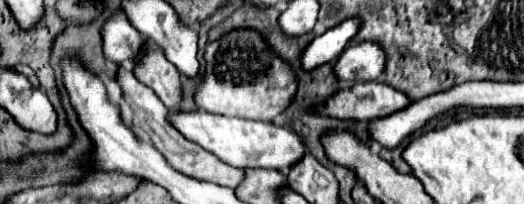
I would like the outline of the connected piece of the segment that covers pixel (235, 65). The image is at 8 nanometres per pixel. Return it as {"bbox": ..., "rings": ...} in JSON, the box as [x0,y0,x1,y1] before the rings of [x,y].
{"bbox":[195,30,295,120],"rings":[[[237,30],[205,48],[205,82],[197,88],[195,102],[213,114],[273,120],[291,102],[295,90],[295,72],[263,44],[263,38],[253,30]]]}

